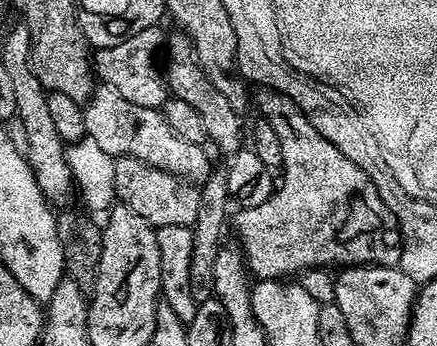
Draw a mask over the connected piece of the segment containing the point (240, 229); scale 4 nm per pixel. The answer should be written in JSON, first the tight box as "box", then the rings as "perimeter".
{"box":[236,89,402,280],"perimeter":[[[283,89],[276,90],[260,90],[255,91],[254,102],[260,105],[258,111],[259,117],[264,118],[270,128],[274,128],[274,132],[278,135],[278,144],[282,144],[282,171],[284,170],[284,183],[279,183],[278,189],[273,193],[270,200],[266,200],[266,204],[258,204],[258,208],[253,210],[240,210],[236,218],[236,234],[240,237],[238,241],[239,249],[242,251],[242,257],[251,273],[260,280],[284,280],[289,276],[296,276],[304,270],[314,269],[316,267],[343,268],[345,266],[395,266],[399,267],[400,257],[402,256],[402,236],[400,235],[400,225],[394,216],[394,212],[390,212],[390,208],[386,208],[386,204],[382,200],[382,196],[378,196],[378,192],[374,188],[374,184],[366,176],[366,172],[362,172],[362,168],[358,168],[358,164],[346,160],[346,156],[342,156],[342,152],[334,144],[330,144],[330,140],[326,140],[326,136],[322,136],[322,132],[318,132],[318,128],[314,128],[314,124],[310,124],[308,117],[300,111],[298,104],[294,104],[294,100],[290,100],[284,94]]]}

